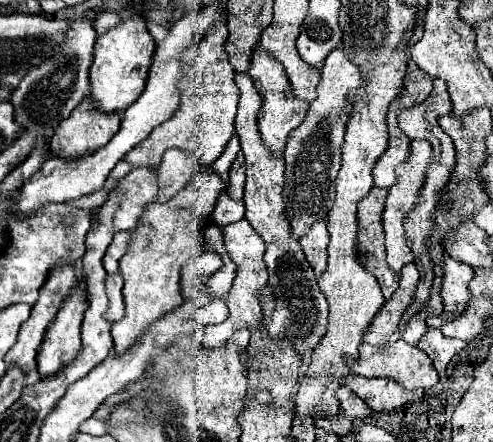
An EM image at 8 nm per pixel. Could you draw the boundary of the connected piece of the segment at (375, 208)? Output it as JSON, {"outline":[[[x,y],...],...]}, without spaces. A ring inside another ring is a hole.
{"outline":[[[374,189],[366,199],[358,203],[358,251],[362,265],[378,279],[384,299],[388,301],[392,293],[398,289],[400,277],[390,271],[386,263],[386,247],[384,247],[384,227],[382,227],[382,213],[386,203],[388,191]]]}

